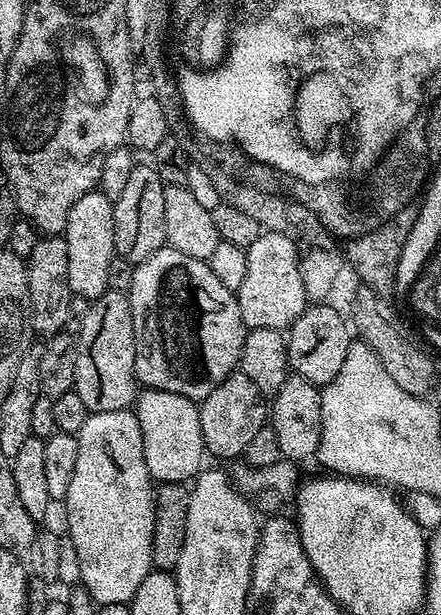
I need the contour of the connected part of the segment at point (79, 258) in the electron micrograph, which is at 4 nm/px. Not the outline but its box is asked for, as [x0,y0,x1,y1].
[65,189,117,301]

